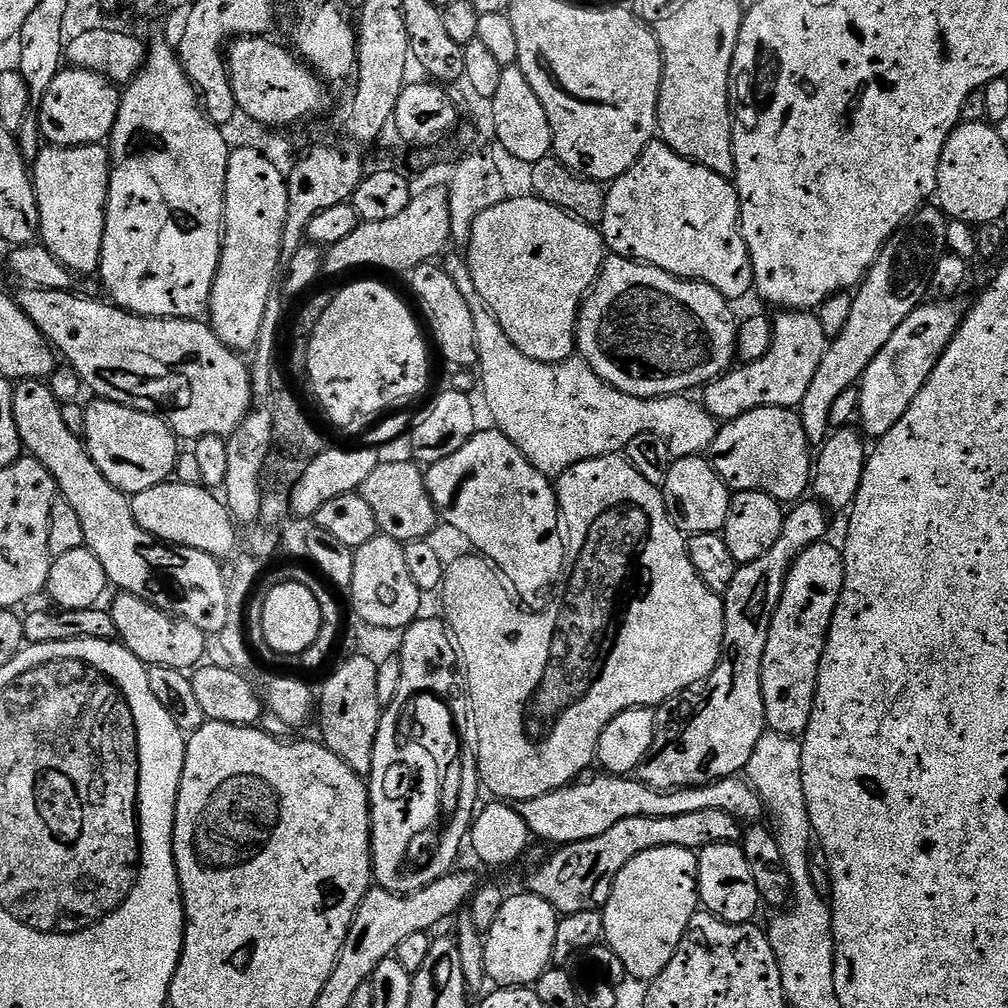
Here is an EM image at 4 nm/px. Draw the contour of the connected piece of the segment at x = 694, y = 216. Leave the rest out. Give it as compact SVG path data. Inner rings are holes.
M657 138L616 180L607 185L604 193L604 217L598 226L604 237L605 249L613 256L639 260L666 270L680 280L701 280L714 286L730 302L737 302L753 291L752 263L744 239L740 237L740 195L729 177L714 174L706 166L682 158L669 144Z

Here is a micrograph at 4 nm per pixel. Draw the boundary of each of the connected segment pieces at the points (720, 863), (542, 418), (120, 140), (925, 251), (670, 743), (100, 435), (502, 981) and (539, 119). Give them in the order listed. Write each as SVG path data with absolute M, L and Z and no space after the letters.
M739 843L715 844L701 848L696 861L698 862L696 891L699 903L707 911L728 924L747 924L757 919L756 911L762 908L762 901Z
M445 255L442 260L443 270L454 280L459 293L469 303L470 312L474 318L474 338L478 363L478 384L484 388L484 400L488 403L488 412L492 415L495 427L532 465L546 477L558 478L570 466L583 460L593 460L599 456L614 456L623 453L629 442L637 434L658 434L670 446L673 460L704 456L711 449L718 431L718 422L705 410L699 399L691 400L688 394L679 396L655 396L652 400L643 400L637 396L626 394L614 386L610 386L588 363L579 358L563 360L560 364L534 362L534 358L526 358L510 338L506 338L506 330L498 326L498 322L482 302L482 294L474 287L474 278L468 273L468 261L463 255Z
M164 40L149 43L146 48L144 64L140 73L123 89L118 118L112 127L110 137L110 163L112 177L108 179L108 209L102 238L102 258L98 280L104 283L108 291L107 299L117 308L122 308L133 316L151 316L165 320L194 320L203 317L208 311L208 303L214 290L214 278L218 274L220 247L224 244L224 191L226 190L226 170L230 143L223 136L221 125L215 124L204 112L196 87L190 82L186 70L180 65L175 47Z
M936 206L919 208L882 246L878 258L870 266L863 282L854 292L850 318L846 330L831 337L828 349L824 352L822 366L818 366L806 398L802 398L798 409L802 430L806 430L809 445L820 446L828 439L832 423L830 409L842 390L857 387L864 371L878 358L878 350L890 342L894 330L910 318L915 308L925 303L928 296L928 283L934 274L938 258L945 255L948 243L946 230L948 217Z
M805 498L793 503L787 509L782 522L782 534L778 534L778 542L762 554L762 558L754 558L754 562L741 564L734 574L734 582L722 594L724 602L724 646L720 650L720 660L703 684L679 696L671 696L655 709L656 737L646 750L646 758L642 758L638 769L638 779L648 788L657 788L660 792L671 792L674 788L693 788L710 782L718 782L727 776L743 773L750 762L750 754L754 754L754 746L758 746L758 738L766 731L766 710L762 698L762 654L766 654L766 638L770 638L770 622L774 618L774 610L782 598L784 579L790 566L798 558L803 548L811 544L819 544L828 532L829 509L815 498Z
M94 398L90 400L90 404L86 404L84 408L84 413L86 414L86 426L84 427L83 439L87 446L88 453L94 459L94 464L98 466L98 470L105 475L106 480L110 482L116 489L118 489L122 494L133 496L141 493L142 490L148 490L151 486L160 485L162 483L167 483L171 476L175 473L177 458L180 453L180 444L178 438L173 434L169 427L166 426L161 419L154 415L148 415L142 411L135 411L130 407L124 407L118 403L112 403L109 400L101 400L99 398Z
M521 891L521 896L509 895L504 901L494 926L484 938L486 974L493 985L502 988L523 988L535 985L536 979L552 964L554 934L558 930L558 913L546 898Z
M519 66L504 68L502 78L498 82L498 91L491 100L495 117L495 143L505 148L515 158L523 162L536 164L539 160L549 159L552 152L552 131L550 118L546 118L546 109L538 94L526 82L526 74L522 74Z

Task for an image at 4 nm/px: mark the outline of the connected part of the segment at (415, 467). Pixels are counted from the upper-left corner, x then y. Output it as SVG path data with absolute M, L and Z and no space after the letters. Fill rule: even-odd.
M385 459L366 482L359 488L362 498L366 498L370 510L374 510L374 518L383 535L399 540L401 544L409 544L411 540L426 540L438 525L438 513L434 502L427 497L426 482L421 465L411 459ZM404 496L421 496L421 500L404 500Z

